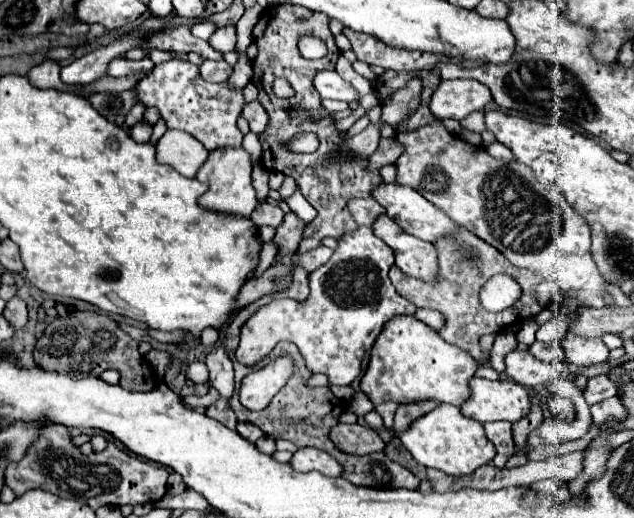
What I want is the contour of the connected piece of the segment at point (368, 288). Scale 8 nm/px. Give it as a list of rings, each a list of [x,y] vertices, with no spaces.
[[[357,227],[355,231],[345,233],[339,239],[339,245],[337,245],[333,257],[323,267],[319,267],[317,271],[313,271],[309,275],[311,293],[309,293],[307,301],[297,303],[293,299],[275,299],[273,303],[259,309],[243,325],[241,343],[235,351],[235,359],[241,365],[253,367],[269,355],[271,347],[275,347],[277,341],[289,339],[299,347],[301,355],[305,359],[305,367],[311,373],[327,375],[331,385],[351,385],[353,379],[357,379],[361,373],[361,361],[363,361],[365,351],[371,349],[371,345],[375,343],[375,339],[383,331],[383,325],[397,315],[413,315],[417,309],[411,301],[401,297],[395,291],[395,287],[391,285],[387,273],[393,265],[395,265],[393,249],[387,243],[383,243],[383,239],[379,239],[371,227]]]

